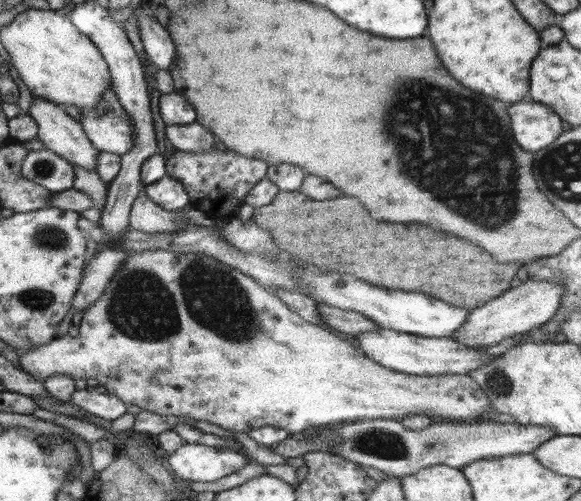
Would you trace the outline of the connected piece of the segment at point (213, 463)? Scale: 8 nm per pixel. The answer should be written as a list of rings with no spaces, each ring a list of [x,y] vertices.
[[[186,442],[168,458],[168,466],[177,478],[190,483],[215,482],[239,471],[249,462],[244,455],[232,449]]]

